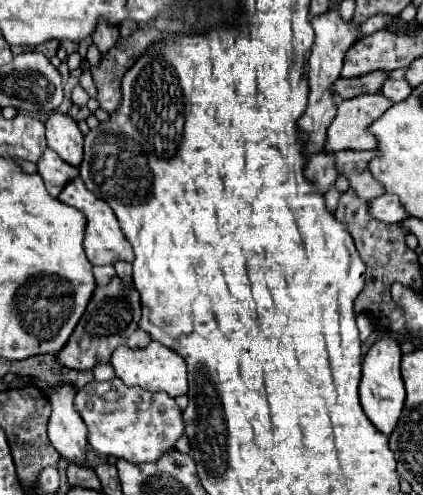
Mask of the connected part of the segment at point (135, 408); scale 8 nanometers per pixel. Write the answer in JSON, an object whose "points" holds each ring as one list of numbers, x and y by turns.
{"points":[[120,379,84,385,76,393,74,407,84,419,88,443,98,455,112,455,130,463,156,463,184,435,182,411,170,395,126,387]]}

